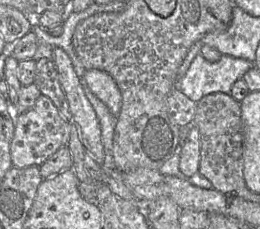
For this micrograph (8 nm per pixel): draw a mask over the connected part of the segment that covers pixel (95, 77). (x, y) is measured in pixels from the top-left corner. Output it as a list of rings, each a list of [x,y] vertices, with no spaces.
[[[91,69],[86,70],[84,79],[91,92],[117,117],[122,105],[122,96],[112,76],[105,71]]]

